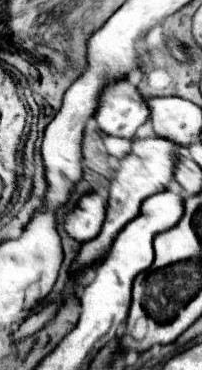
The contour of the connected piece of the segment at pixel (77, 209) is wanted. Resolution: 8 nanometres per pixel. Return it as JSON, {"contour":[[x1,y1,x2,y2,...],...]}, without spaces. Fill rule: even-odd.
{"contour":[[98,192,84,194,78,204,64,216,64,230,78,242,92,240,100,234,106,214,106,200]]}

